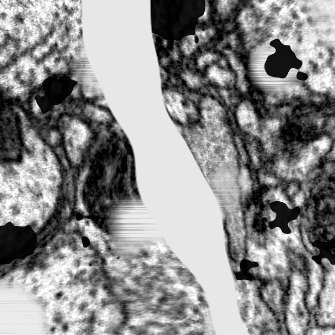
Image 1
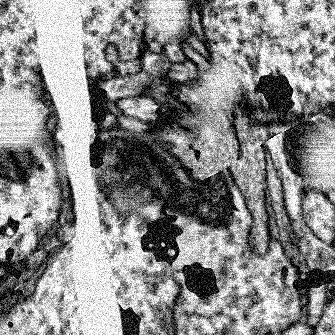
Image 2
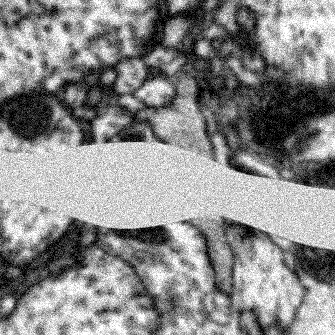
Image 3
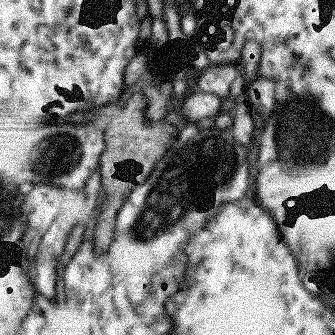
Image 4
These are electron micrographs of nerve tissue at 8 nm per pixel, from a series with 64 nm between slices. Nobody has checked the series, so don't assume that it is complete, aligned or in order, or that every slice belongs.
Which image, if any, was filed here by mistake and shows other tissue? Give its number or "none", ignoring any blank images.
none

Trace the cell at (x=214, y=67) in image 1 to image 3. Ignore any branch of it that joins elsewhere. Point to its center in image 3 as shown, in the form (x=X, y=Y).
(x=202, y=51)

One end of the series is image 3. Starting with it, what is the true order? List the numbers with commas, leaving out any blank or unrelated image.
3, 1, 2, 4

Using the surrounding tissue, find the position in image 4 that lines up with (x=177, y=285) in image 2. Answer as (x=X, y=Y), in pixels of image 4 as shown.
(x=170, y=301)

